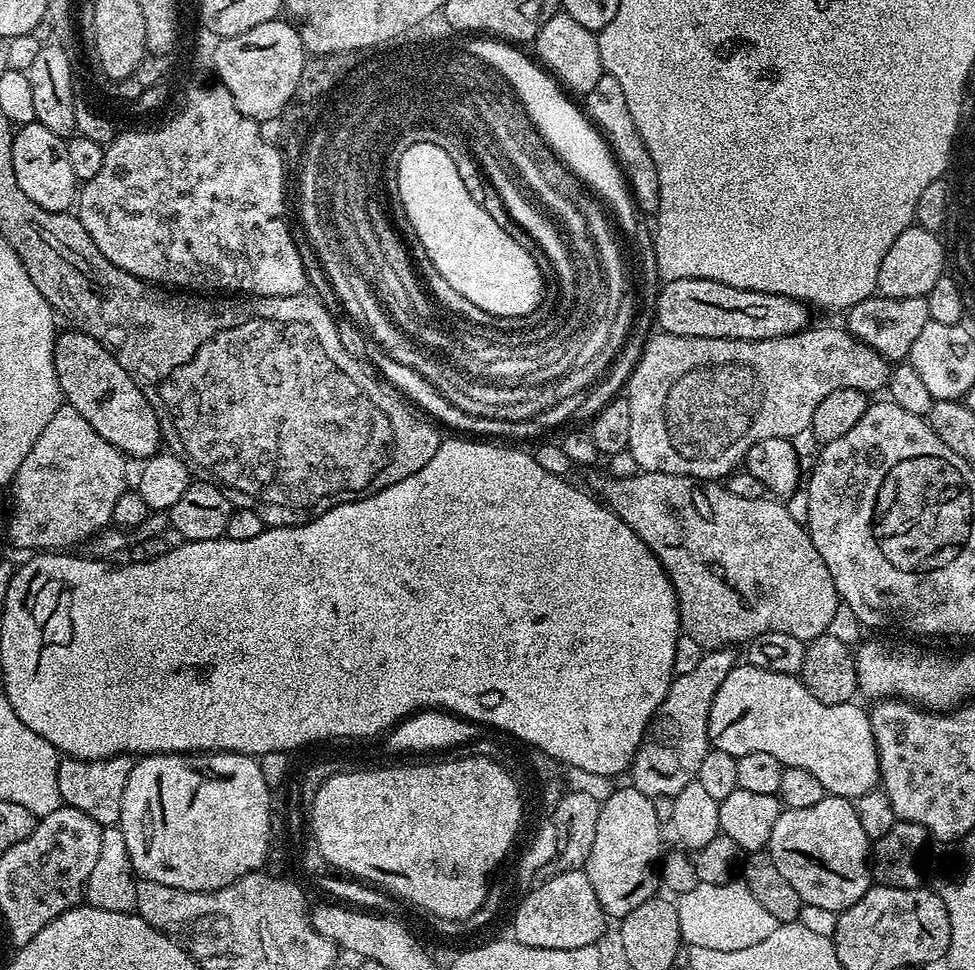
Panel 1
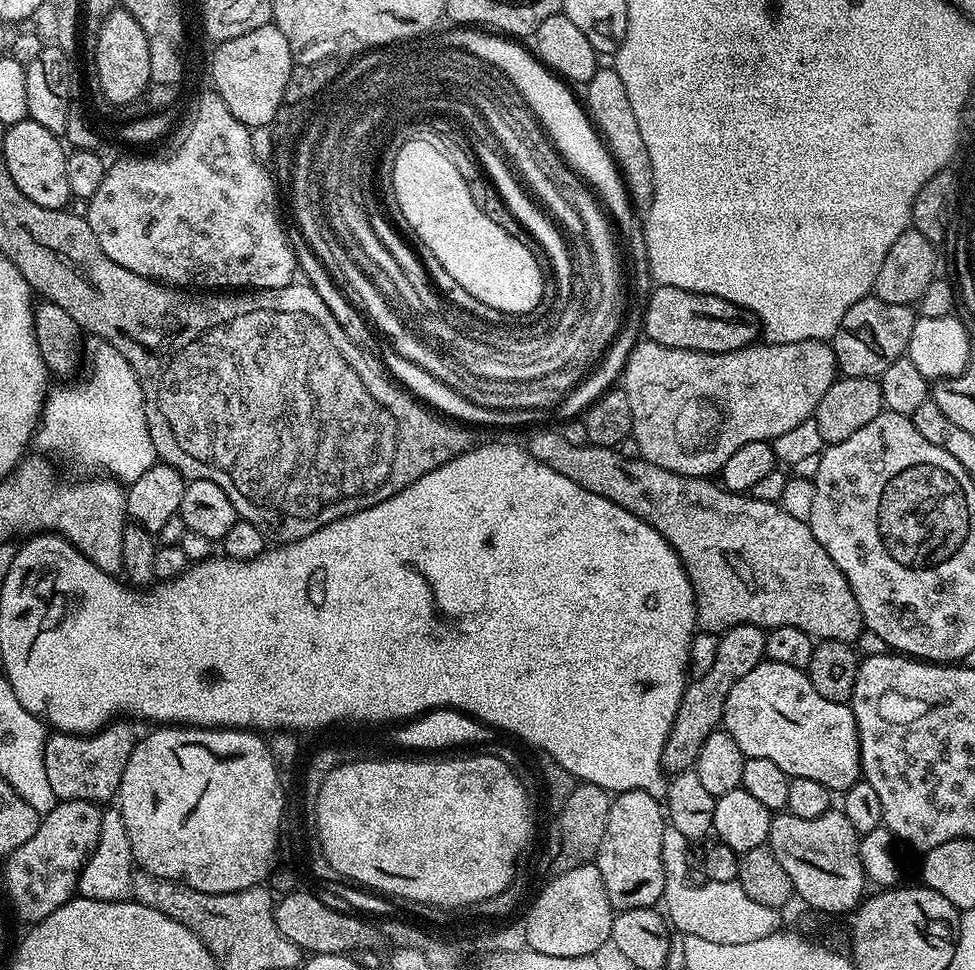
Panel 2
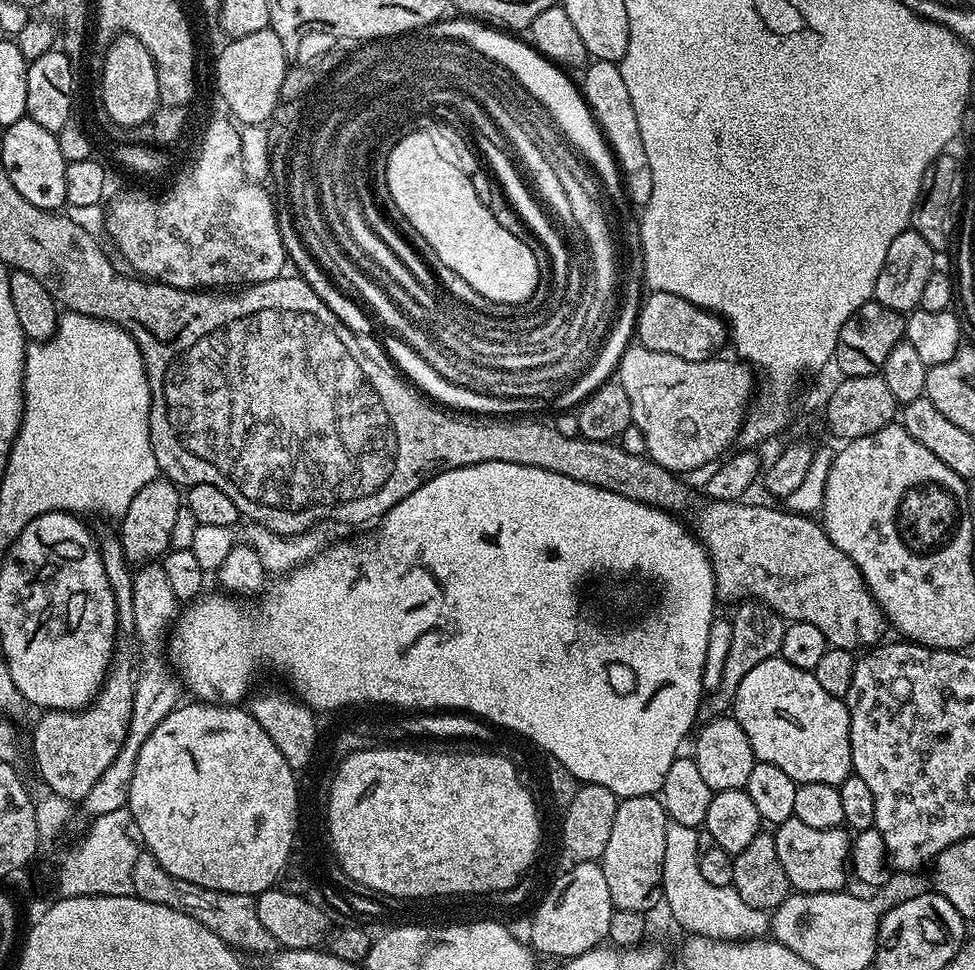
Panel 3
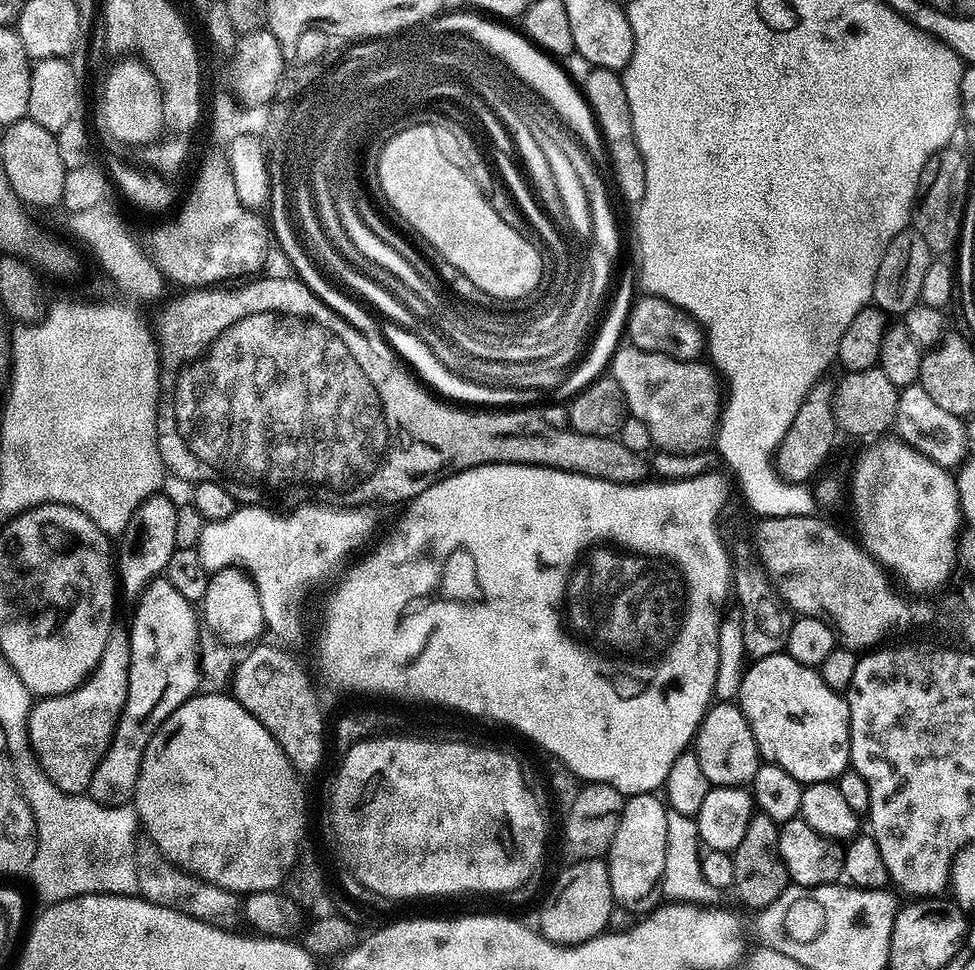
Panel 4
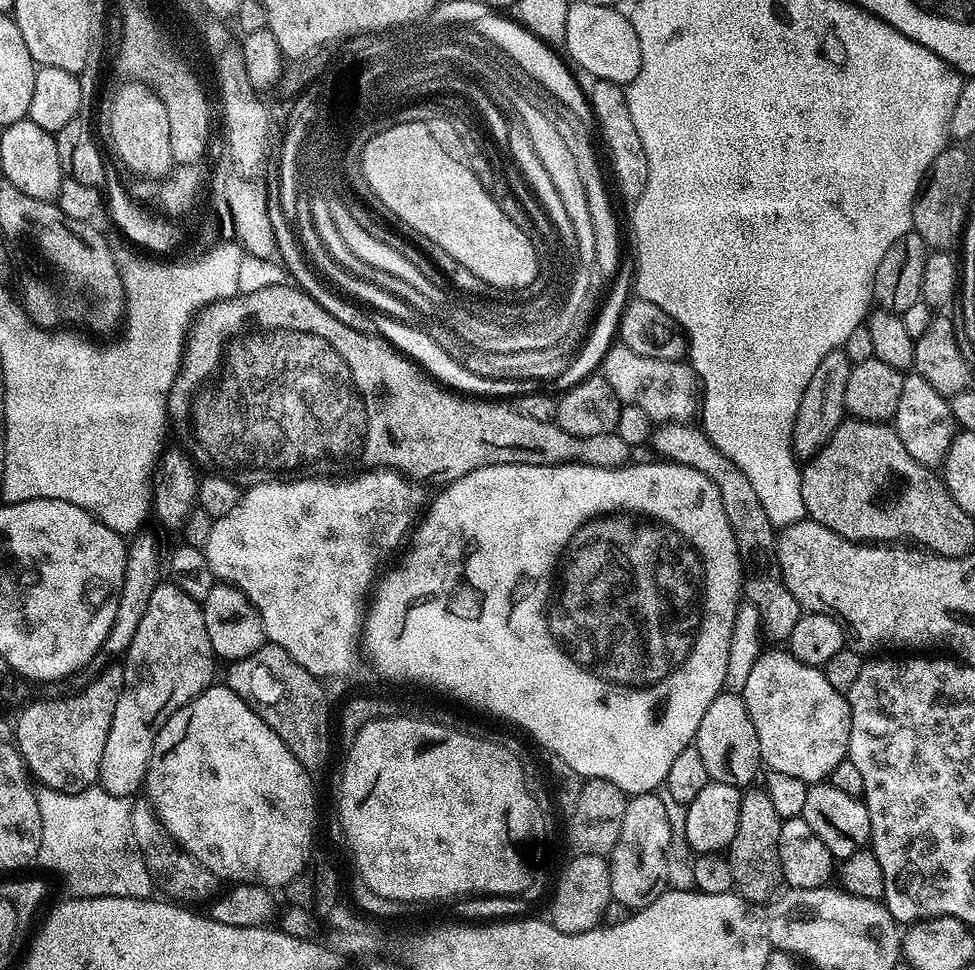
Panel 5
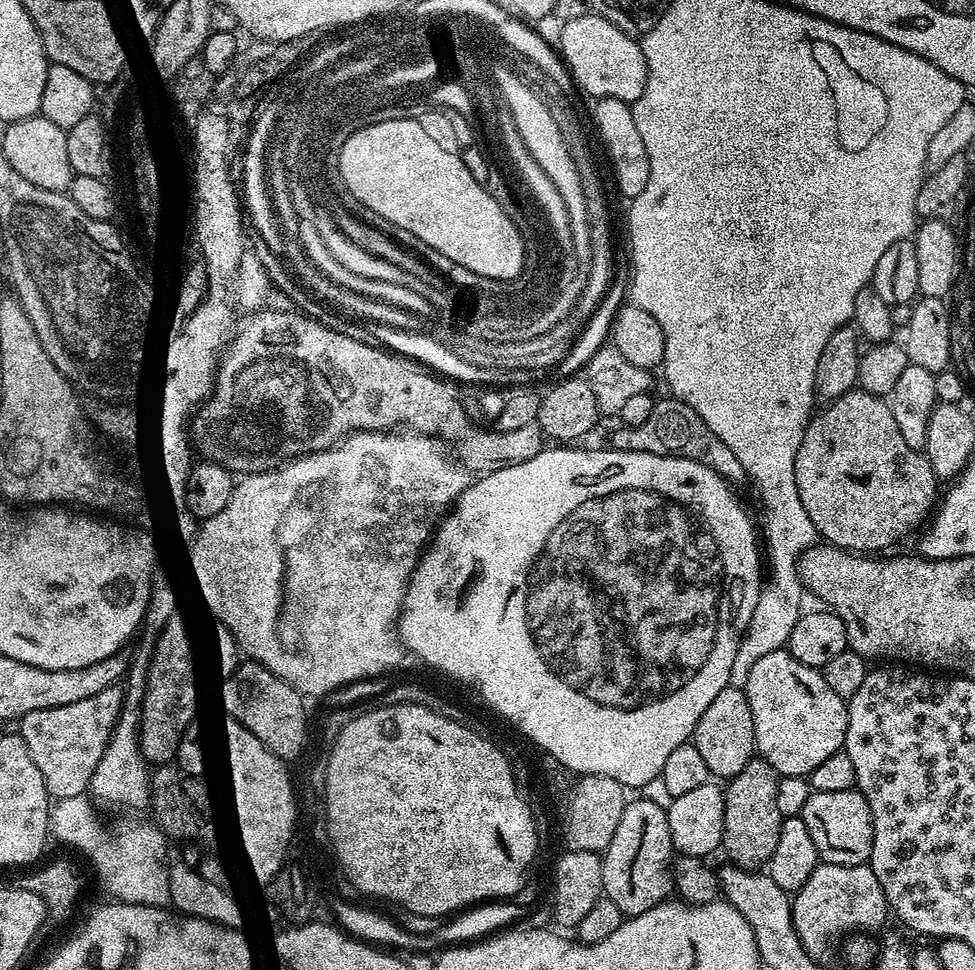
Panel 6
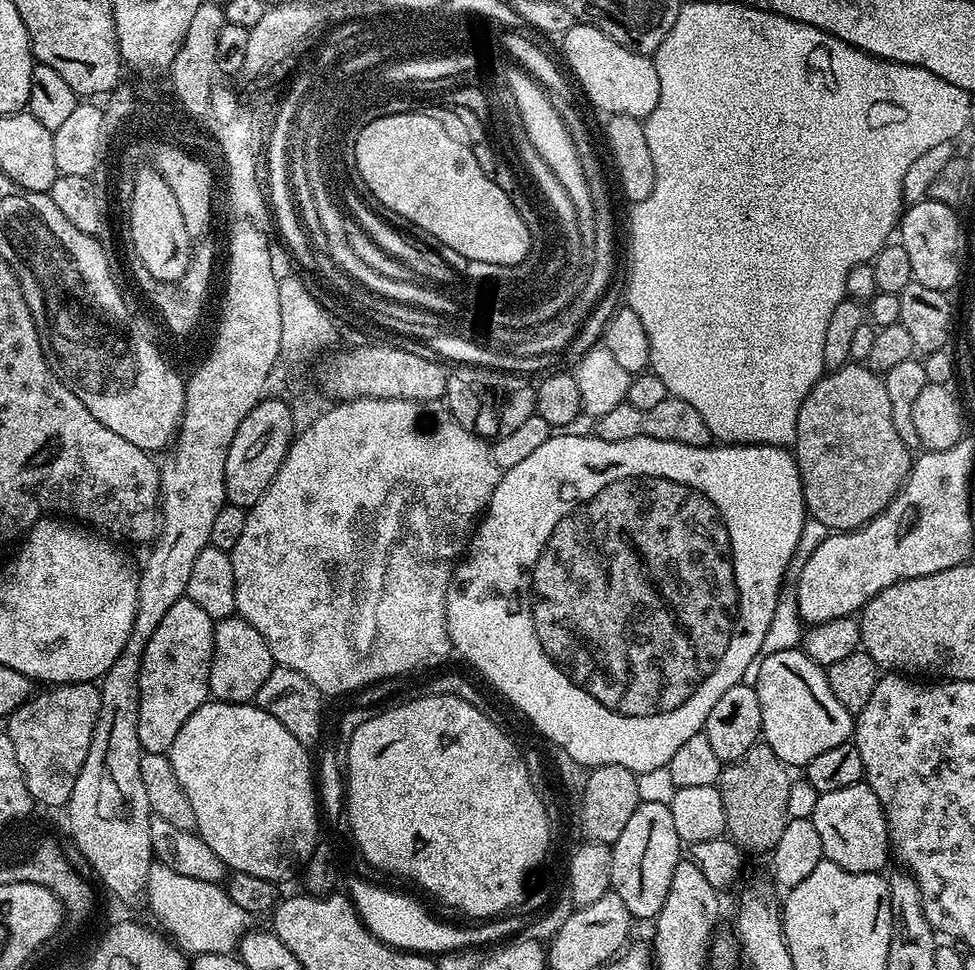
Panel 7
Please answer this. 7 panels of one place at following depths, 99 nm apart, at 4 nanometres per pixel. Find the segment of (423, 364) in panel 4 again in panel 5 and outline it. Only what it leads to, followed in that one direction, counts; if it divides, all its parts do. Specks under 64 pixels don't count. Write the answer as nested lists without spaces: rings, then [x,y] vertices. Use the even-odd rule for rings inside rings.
[[[381,315],[378,320],[378,332],[383,339],[387,340],[397,352],[403,352],[409,360],[420,365],[433,380],[439,382],[443,387],[449,390],[455,390],[460,394],[467,394],[472,398],[515,398],[534,394],[538,390],[538,384],[535,380],[499,380],[498,378],[482,378],[480,372],[470,370],[462,366],[438,342],[434,337],[430,337],[423,327],[411,328],[408,324],[403,324],[402,319],[395,315]]]

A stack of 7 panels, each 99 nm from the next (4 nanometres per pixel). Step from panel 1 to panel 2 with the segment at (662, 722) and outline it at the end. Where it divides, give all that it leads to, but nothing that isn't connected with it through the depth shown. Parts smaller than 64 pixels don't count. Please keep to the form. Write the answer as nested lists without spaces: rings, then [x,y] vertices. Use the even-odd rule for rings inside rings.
[[[739,624],[719,633],[718,654],[714,658],[714,664],[710,666],[710,670],[706,670],[706,674],[695,677],[685,687],[676,721],[672,723],[672,729],[666,738],[660,762],[667,771],[669,768],[669,773],[682,772],[695,765],[698,750],[702,750],[702,742],[706,742],[708,735],[721,727],[726,694],[730,694],[738,678],[746,678],[746,674],[750,674],[750,670],[754,670],[754,666],[765,659],[767,637],[765,629],[753,624]]]

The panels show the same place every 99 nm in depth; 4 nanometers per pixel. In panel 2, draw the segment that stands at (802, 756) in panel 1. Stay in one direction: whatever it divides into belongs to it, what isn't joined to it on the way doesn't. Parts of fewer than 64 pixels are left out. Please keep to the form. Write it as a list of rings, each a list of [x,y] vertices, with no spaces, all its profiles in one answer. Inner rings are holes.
[[[761,662],[758,666],[754,666],[754,670],[750,670],[750,674],[746,674],[746,678],[738,678],[734,682],[730,694],[726,694],[722,728],[723,731],[730,734],[730,738],[734,738],[734,742],[738,744],[738,750],[742,750],[745,757],[770,758],[770,762],[778,765],[790,778],[793,776],[797,776],[798,778],[814,778],[814,782],[822,782],[827,788],[833,790],[846,789],[861,779],[860,739],[858,738],[856,719],[854,718],[851,707],[848,704],[830,702],[830,698],[822,698],[822,694],[818,694],[818,690],[814,690],[814,686],[810,682],[805,669],[795,668],[794,666],[782,666],[782,662]]]

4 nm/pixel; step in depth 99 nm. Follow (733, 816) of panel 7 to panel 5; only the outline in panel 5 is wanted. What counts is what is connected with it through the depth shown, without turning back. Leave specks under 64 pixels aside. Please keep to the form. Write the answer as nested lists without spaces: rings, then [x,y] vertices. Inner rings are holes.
[[[752,786],[740,797],[738,830],[728,843],[726,855],[735,891],[754,904],[764,904],[777,895],[781,887],[780,859],[778,858],[778,830],[781,818],[770,802],[770,794],[763,787]]]

